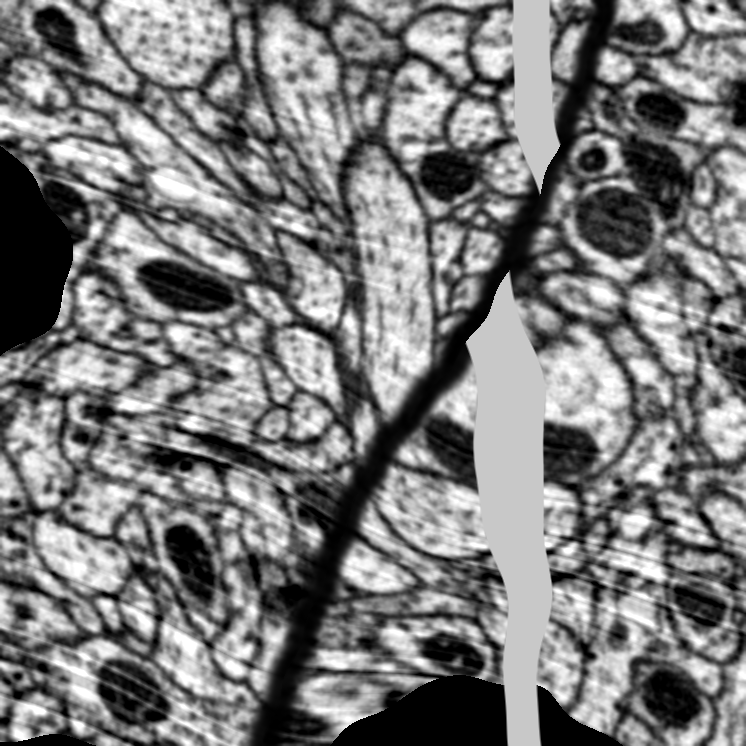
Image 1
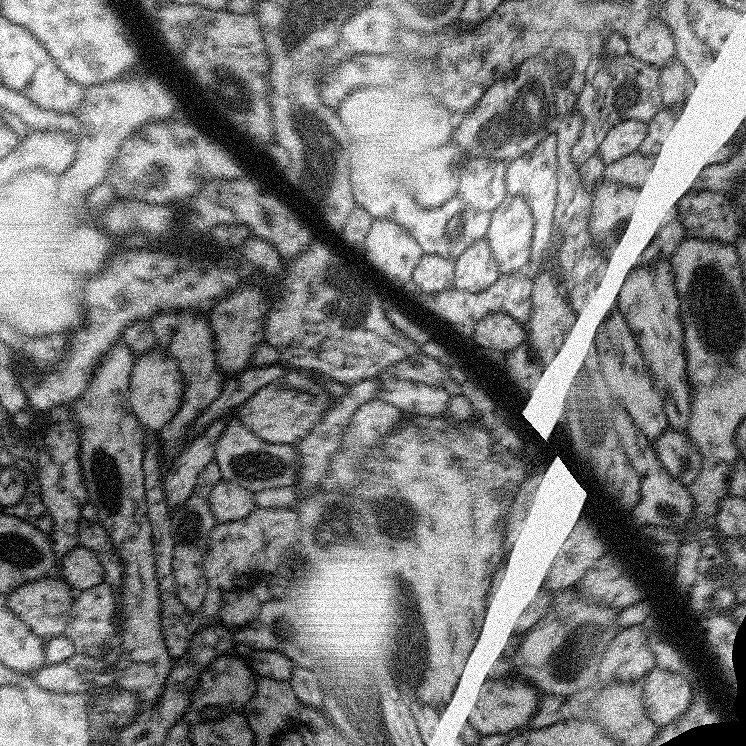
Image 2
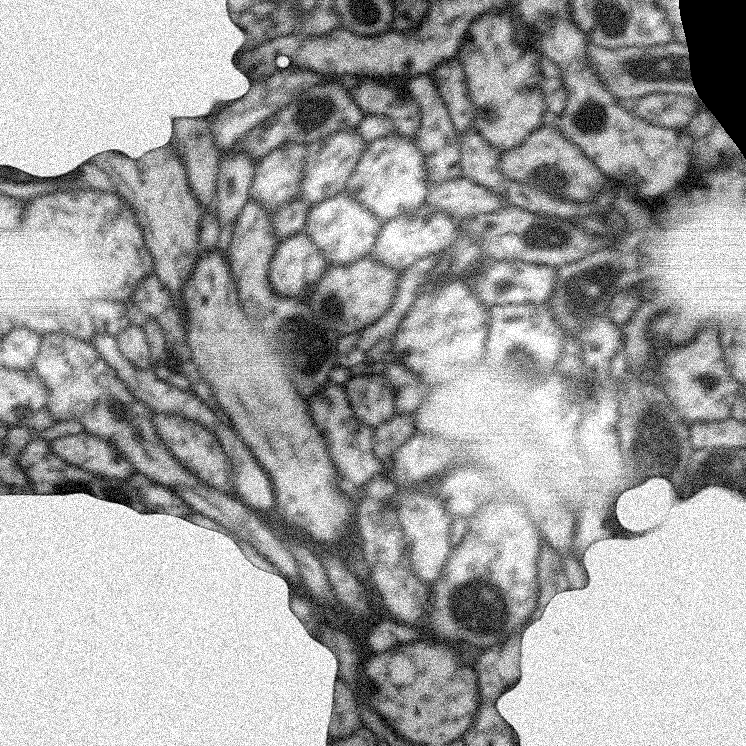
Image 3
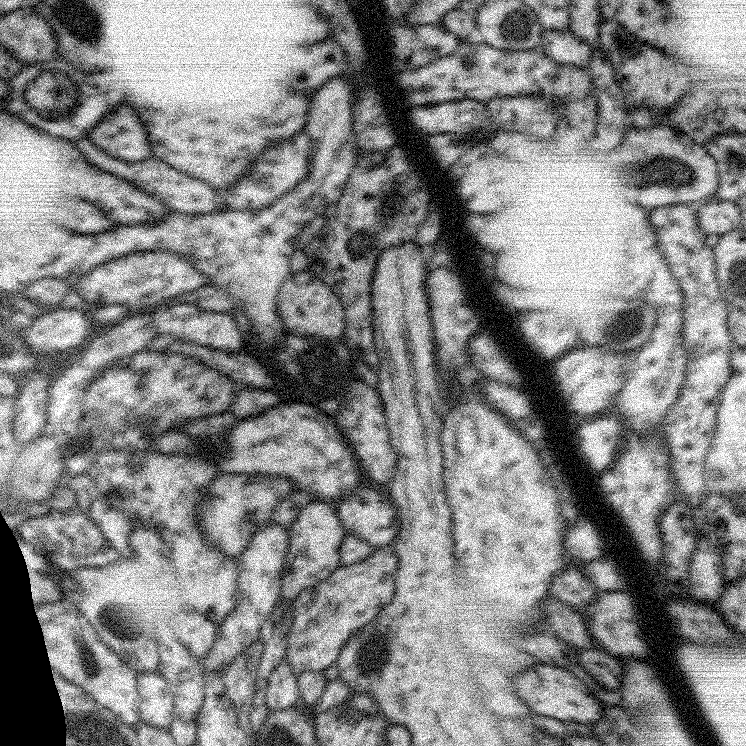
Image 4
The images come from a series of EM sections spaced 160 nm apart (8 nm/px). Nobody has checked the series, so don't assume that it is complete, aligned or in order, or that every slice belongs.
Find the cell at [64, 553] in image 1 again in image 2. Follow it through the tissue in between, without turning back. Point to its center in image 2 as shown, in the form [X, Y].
[44, 602]

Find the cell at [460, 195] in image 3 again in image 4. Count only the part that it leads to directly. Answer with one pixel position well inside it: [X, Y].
[719, 218]

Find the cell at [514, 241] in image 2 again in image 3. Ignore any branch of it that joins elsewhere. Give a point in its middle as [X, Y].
[417, 234]

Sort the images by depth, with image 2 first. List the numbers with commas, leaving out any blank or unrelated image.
2, 4, 1, 3

